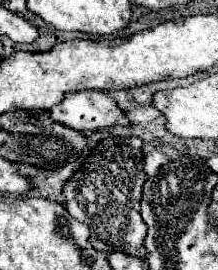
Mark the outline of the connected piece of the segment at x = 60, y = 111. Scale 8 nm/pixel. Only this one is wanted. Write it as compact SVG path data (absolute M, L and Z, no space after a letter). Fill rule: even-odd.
M101 91L69 93L47 113L53 121L75 131L95 131L111 125L129 125L125 113L115 105L111 97Z

